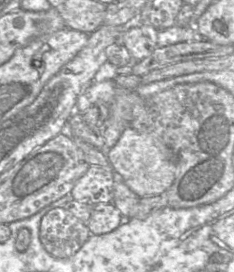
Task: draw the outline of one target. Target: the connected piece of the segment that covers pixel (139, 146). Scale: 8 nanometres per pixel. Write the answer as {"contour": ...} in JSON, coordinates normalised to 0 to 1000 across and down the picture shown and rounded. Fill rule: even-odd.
{"contour":[[[556,463],[534,471],[453,577],[491,636],[594,728],[688,717],[744,669],[752,599],[726,544],[679,511],[598,489]]]}

